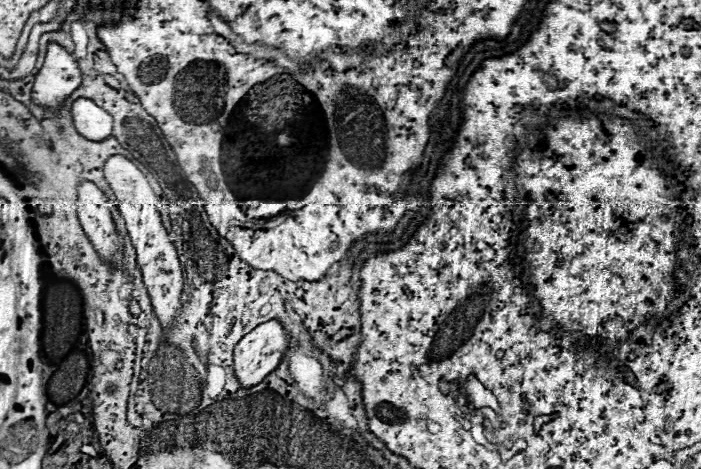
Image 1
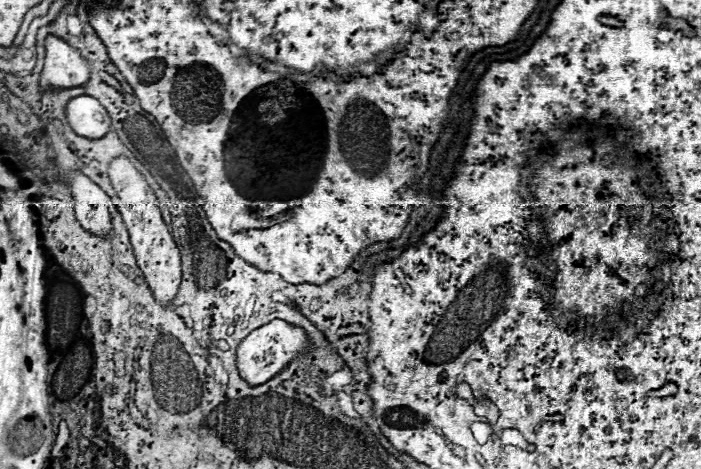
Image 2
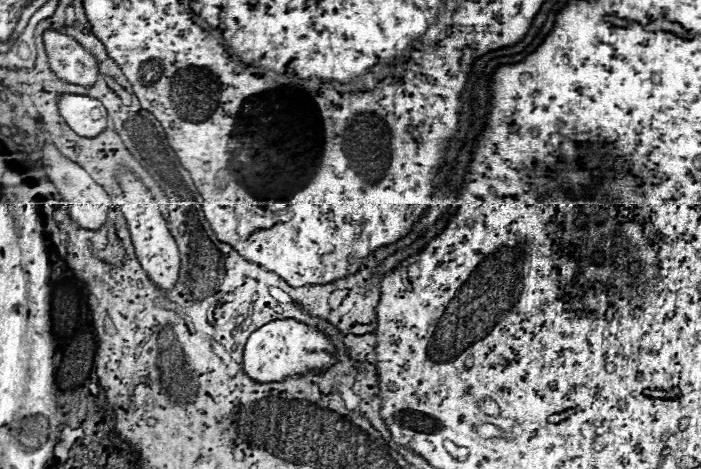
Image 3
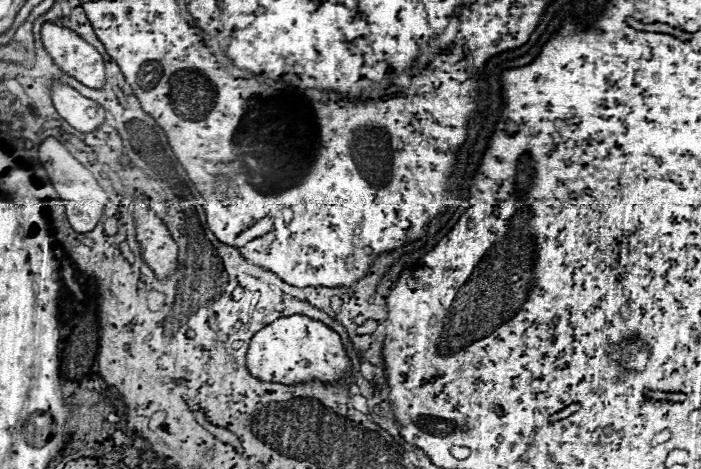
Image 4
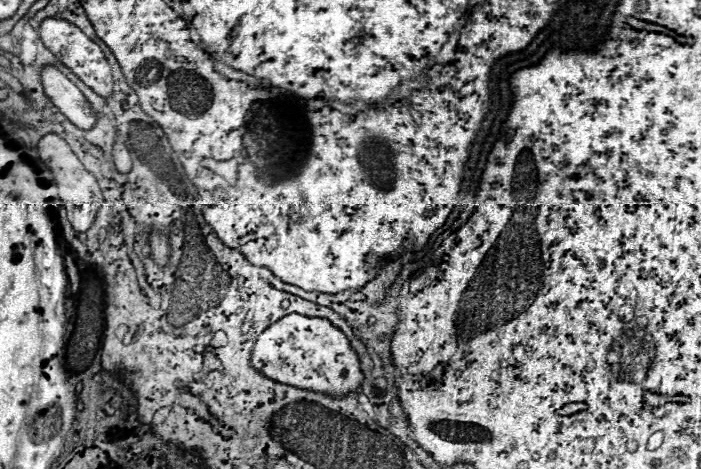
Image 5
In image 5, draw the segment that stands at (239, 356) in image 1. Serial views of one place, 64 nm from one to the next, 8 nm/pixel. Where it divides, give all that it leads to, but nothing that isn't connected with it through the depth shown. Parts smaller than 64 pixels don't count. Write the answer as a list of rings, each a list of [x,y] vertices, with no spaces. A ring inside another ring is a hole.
[[[288,314],[260,334],[252,350],[252,366],[270,380],[322,392],[332,398],[348,396],[364,384],[358,354],[352,350],[344,332],[326,318],[310,318],[302,314]]]

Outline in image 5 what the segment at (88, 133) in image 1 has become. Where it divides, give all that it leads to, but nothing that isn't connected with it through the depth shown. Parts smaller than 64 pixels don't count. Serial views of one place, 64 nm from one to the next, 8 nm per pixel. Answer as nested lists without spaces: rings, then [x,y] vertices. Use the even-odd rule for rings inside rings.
[[[44,66],[40,72],[42,86],[46,96],[54,102],[54,106],[60,108],[60,112],[74,122],[78,128],[92,128],[96,124],[96,114],[90,106],[90,102],[84,98],[84,94],[78,90],[78,86],[60,72],[56,66]]]

